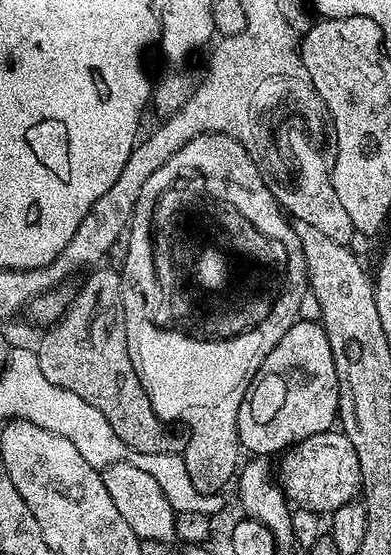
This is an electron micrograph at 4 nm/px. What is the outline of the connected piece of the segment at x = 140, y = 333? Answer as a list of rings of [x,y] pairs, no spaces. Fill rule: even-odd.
[[[204,133],[179,147],[179,151],[175,151],[175,155],[171,155],[171,159],[167,159],[167,163],[163,163],[163,167],[159,167],[147,183],[143,183],[139,203],[135,203],[135,211],[129,221],[127,241],[128,237],[125,266],[120,266],[119,272],[127,347],[135,375],[139,375],[139,383],[143,383],[143,391],[147,391],[147,399],[151,399],[151,407],[158,417],[166,423],[180,423],[187,427],[189,442],[183,456],[191,483],[195,483],[200,493],[221,493],[228,479],[238,472],[243,457],[237,434],[239,407],[259,367],[263,367],[263,359],[275,351],[279,339],[283,339],[297,318],[302,316],[301,304],[305,297],[307,301],[309,276],[305,270],[305,252],[299,243],[299,235],[295,235],[290,218],[283,212],[275,195],[271,195],[267,183],[263,183],[263,175],[259,175],[251,155],[247,155],[243,146],[222,133]],[[243,225],[247,225],[247,233],[243,231]],[[249,225],[261,233],[263,239],[281,240],[281,265],[275,265],[275,261],[263,261],[261,257],[245,251],[249,249]],[[175,247],[179,247],[179,257],[185,257],[183,261],[187,271],[183,281],[177,283],[179,295],[165,299],[165,287],[159,281],[159,261],[169,261]],[[207,253],[217,253],[223,261],[223,279],[217,285],[207,285],[201,277],[201,263]],[[227,267],[235,269],[235,279],[227,279]],[[209,287],[219,287],[221,291],[215,293],[209,291]],[[247,307],[253,307],[261,319],[231,333],[219,333],[213,327],[215,313],[221,313],[221,317],[233,315],[237,319],[241,313],[245,315]]]

